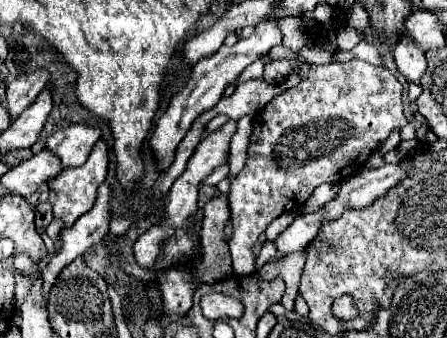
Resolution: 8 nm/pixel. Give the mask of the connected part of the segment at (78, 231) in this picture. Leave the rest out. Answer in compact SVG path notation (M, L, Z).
M104 181L98 187L98 199L96 205L92 207L90 213L82 215L72 227L62 229L60 239L62 239L62 249L50 257L46 267L42 269L42 295L44 301L48 299L50 287L54 285L58 273L70 265L76 257L82 257L92 245L100 243L108 235L110 227L110 183Z

